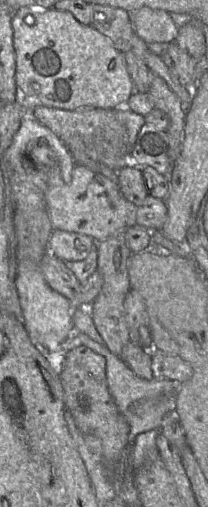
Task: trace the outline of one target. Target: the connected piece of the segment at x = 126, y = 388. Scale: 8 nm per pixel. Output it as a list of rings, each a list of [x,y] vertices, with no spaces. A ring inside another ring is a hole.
[[[81,332],[75,333],[75,343],[89,348],[90,350],[94,351],[95,353],[97,353],[98,355],[102,356],[105,359],[107,387],[120,413],[124,416],[124,418],[126,419],[129,425],[129,442],[132,443],[135,437],[139,435],[140,433],[148,432],[151,430],[159,430],[160,424],[163,418],[167,414],[175,411],[176,397],[173,397],[172,394],[173,392],[177,391],[177,395],[178,395],[178,390],[176,389],[180,387],[181,383],[163,379],[161,377],[153,377],[152,379],[147,380],[147,379],[142,379],[136,376],[132,372],[132,370],[118,356],[112,354],[104,344],[100,344],[92,340],[90,337],[88,337],[87,335]],[[141,399],[152,399],[154,400],[154,405],[151,406],[148,410],[146,410],[142,414],[135,414],[131,411],[131,405],[134,402],[141,400]]]

